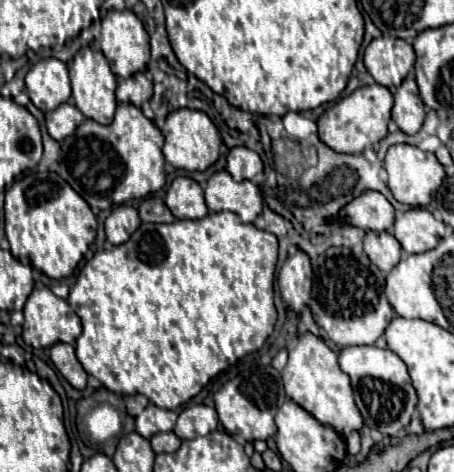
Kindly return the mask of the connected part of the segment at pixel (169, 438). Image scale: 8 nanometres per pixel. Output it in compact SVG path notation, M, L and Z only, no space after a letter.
M164 432L164 434L154 434L150 438L150 444L152 444L152 450L156 454L160 454L160 452L176 452L180 448L180 438L174 432Z

